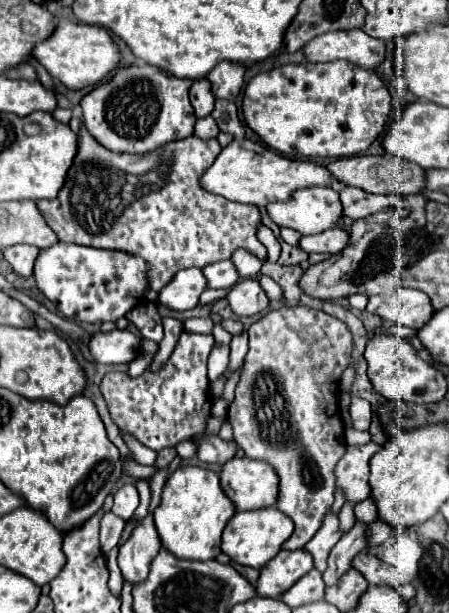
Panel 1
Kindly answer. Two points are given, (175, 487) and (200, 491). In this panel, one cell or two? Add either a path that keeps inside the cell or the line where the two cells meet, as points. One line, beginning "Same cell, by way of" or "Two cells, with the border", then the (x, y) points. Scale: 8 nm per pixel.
Same cell, by way of (183, 494)

